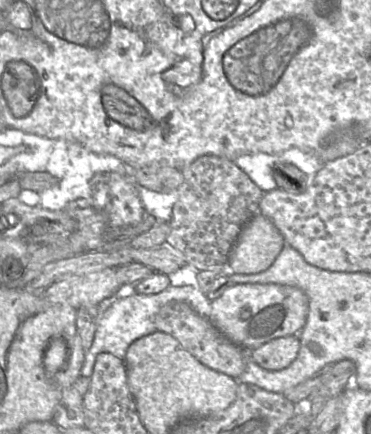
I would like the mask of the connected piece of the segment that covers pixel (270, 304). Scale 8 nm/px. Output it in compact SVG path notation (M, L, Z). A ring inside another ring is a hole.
M275 283L234 284L211 301L212 323L233 343L254 350L266 342L300 332L309 313L309 298L297 287Z

